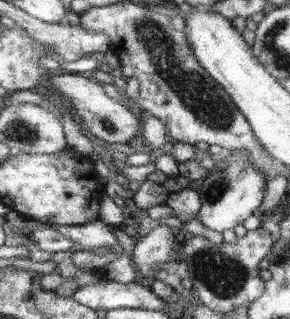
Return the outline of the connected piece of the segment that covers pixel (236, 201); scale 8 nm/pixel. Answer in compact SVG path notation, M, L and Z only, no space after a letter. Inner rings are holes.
M248 149L231 153L222 161L217 161L203 179L200 190L202 205L195 217L209 230L219 234L225 233L227 229L233 230L233 227L245 223L249 217L258 215L257 211L265 199L266 182L266 177L250 163Z

